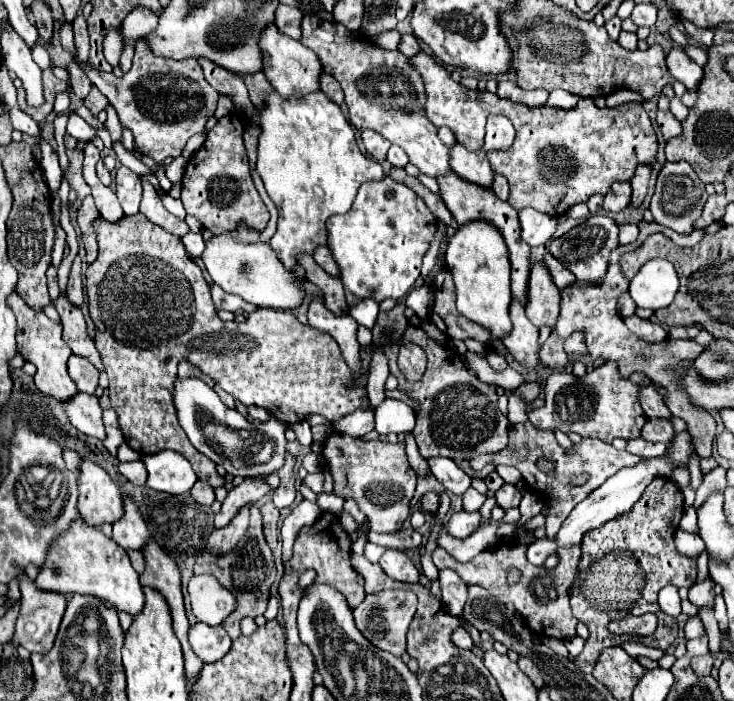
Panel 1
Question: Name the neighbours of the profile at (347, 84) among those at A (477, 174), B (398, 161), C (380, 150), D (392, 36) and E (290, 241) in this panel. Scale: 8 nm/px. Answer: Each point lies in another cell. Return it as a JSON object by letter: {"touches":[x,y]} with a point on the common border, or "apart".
{"A":{"touches":[449,160]},"B":{"touches":[403,150]},"C":{"touches":[379,133]},"D":{"touches":[381,47]},"E":{"touches":[349,121]}}

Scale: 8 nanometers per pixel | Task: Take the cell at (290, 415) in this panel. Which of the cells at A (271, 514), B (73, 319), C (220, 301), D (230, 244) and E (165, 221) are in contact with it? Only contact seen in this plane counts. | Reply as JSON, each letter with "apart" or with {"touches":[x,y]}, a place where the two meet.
{"A":"apart","B":{"touches":[99,354]},"C":{"touches":[212,299]},"D":{"touches":[273,308]},"E":{"touches":[159,225]}}

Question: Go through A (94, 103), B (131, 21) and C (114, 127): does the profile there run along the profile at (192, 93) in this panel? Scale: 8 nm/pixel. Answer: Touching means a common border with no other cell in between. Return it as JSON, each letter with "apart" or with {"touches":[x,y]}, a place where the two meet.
{"A":{"touches":[101,92]},"B":{"touches":[133,56]},"C":{"touches":[116,113]}}

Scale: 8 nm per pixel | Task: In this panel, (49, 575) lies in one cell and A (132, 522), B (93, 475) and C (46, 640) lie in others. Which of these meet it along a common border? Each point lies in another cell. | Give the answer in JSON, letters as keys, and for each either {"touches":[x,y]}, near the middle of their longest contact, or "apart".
{"A":{"touches":[117,544]},"B":{"touches":[88,524]},"C":{"touches":[46,590]}}

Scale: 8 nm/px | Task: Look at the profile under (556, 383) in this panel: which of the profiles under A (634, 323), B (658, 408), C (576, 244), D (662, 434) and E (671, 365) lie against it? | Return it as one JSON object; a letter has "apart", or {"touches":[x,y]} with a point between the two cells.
{"A":"apart","B":{"touches":[641,403]},"C":"apart","D":{"touches":[642,427]},"E":{"touches":[619,367]}}

